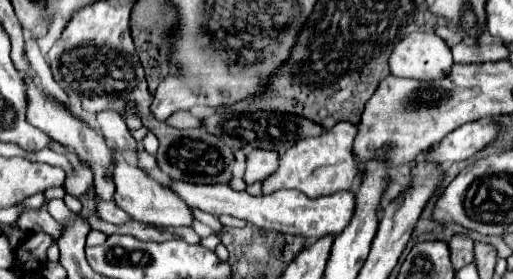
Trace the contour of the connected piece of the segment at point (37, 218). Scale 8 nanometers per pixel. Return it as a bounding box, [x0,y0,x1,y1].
[18,208,64,242]

